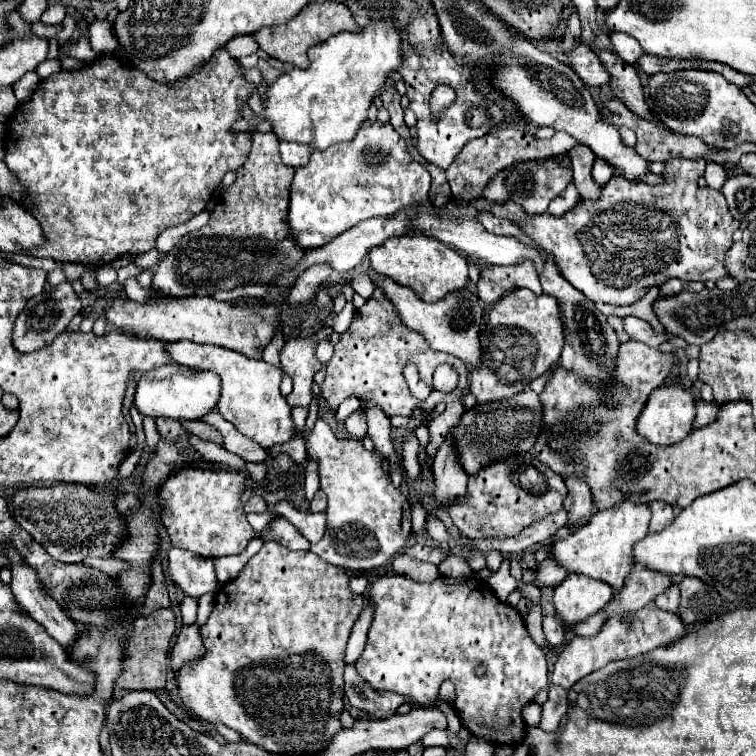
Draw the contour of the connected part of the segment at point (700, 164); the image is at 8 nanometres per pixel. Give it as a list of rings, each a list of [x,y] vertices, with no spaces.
[[[703,158],[667,160],[661,173],[665,182],[655,186],[613,176],[601,188],[599,200],[583,200],[575,206],[575,210],[567,212],[561,218],[553,218],[549,214],[527,216],[527,220],[519,222],[519,226],[533,242],[555,256],[561,274],[593,302],[629,306],[643,298],[649,288],[661,286],[671,278],[719,280],[729,274],[725,268],[725,254],[733,246],[733,232],[739,228],[739,222],[735,222],[735,218],[729,214],[727,202],[721,192],[697,186],[697,178],[703,176],[705,164],[707,160]]]

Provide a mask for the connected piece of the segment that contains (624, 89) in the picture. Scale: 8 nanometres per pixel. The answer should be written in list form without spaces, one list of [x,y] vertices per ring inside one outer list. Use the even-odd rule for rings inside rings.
[[[595,50],[597,54],[601,54],[603,64],[607,66],[609,74],[611,74],[611,90],[613,94],[637,116],[641,116],[643,120],[657,120],[653,110],[649,108],[645,94],[643,94],[643,86],[641,80],[637,76],[635,66],[619,60],[619,56],[615,56],[613,52],[607,50]]]

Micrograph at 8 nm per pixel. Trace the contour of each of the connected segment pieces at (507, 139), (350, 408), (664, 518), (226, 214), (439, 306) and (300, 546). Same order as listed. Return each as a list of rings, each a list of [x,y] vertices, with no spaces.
[[[499,128],[497,132],[489,132],[483,138],[471,140],[463,148],[463,152],[459,152],[459,156],[455,156],[455,160],[451,162],[451,166],[445,170],[447,172],[447,180],[449,180],[451,194],[457,200],[481,198],[481,192],[483,192],[487,180],[495,172],[499,172],[499,170],[515,164],[515,162],[549,158],[553,154],[559,154],[559,152],[565,152],[569,148],[573,148],[575,144],[579,144],[579,142],[571,134],[567,134],[563,130],[555,132],[549,140],[539,140],[533,134],[523,132],[523,130],[517,130],[517,128]]]
[[[347,398],[347,400],[343,400],[343,402],[341,402],[341,406],[339,406],[339,410],[335,412],[337,422],[343,422],[351,412],[359,410],[359,406],[361,406],[361,402],[359,402],[357,398]]]
[[[651,502],[651,522],[649,522],[649,532],[661,532],[665,526],[669,526],[675,516],[673,516],[673,506],[663,504],[663,502]]]
[[[253,134],[253,146],[247,162],[237,170],[237,178],[231,186],[225,188],[219,202],[213,208],[211,220],[201,230],[185,234],[173,250],[165,254],[159,268],[153,276],[153,288],[159,292],[167,292],[167,296],[211,296],[217,290],[233,290],[243,286],[243,280],[263,280],[263,276],[277,276],[283,268],[291,268],[295,260],[301,260],[305,252],[299,252],[295,244],[291,244],[291,236],[287,236],[287,226],[283,224],[283,216],[287,214],[287,188],[291,184],[293,168],[287,168],[279,156],[279,142],[275,134]]]
[[[379,276],[379,278],[375,278],[375,284],[379,288],[383,288],[387,292],[387,296],[391,296],[391,302],[395,304],[395,308],[399,308],[403,324],[421,332],[431,348],[441,350],[441,352],[451,354],[451,356],[457,356],[459,360],[463,360],[471,368],[481,366],[483,352],[481,352],[481,344],[479,344],[479,330],[481,330],[481,320],[483,320],[483,308],[481,308],[479,298],[473,292],[463,288],[459,292],[445,296],[439,302],[425,304],[423,300],[419,300],[415,296],[415,292],[411,292],[411,288],[399,286],[389,278]]]
[[[277,516],[275,520],[269,522],[269,526],[259,534],[261,540],[275,540],[291,550],[309,550],[309,540],[299,534],[299,530],[283,516]]]

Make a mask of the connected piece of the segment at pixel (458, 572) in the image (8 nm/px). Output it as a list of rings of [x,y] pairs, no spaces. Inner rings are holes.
[[[445,558],[439,566],[439,572],[443,576],[453,576],[453,578],[471,578],[473,570],[463,558]]]

